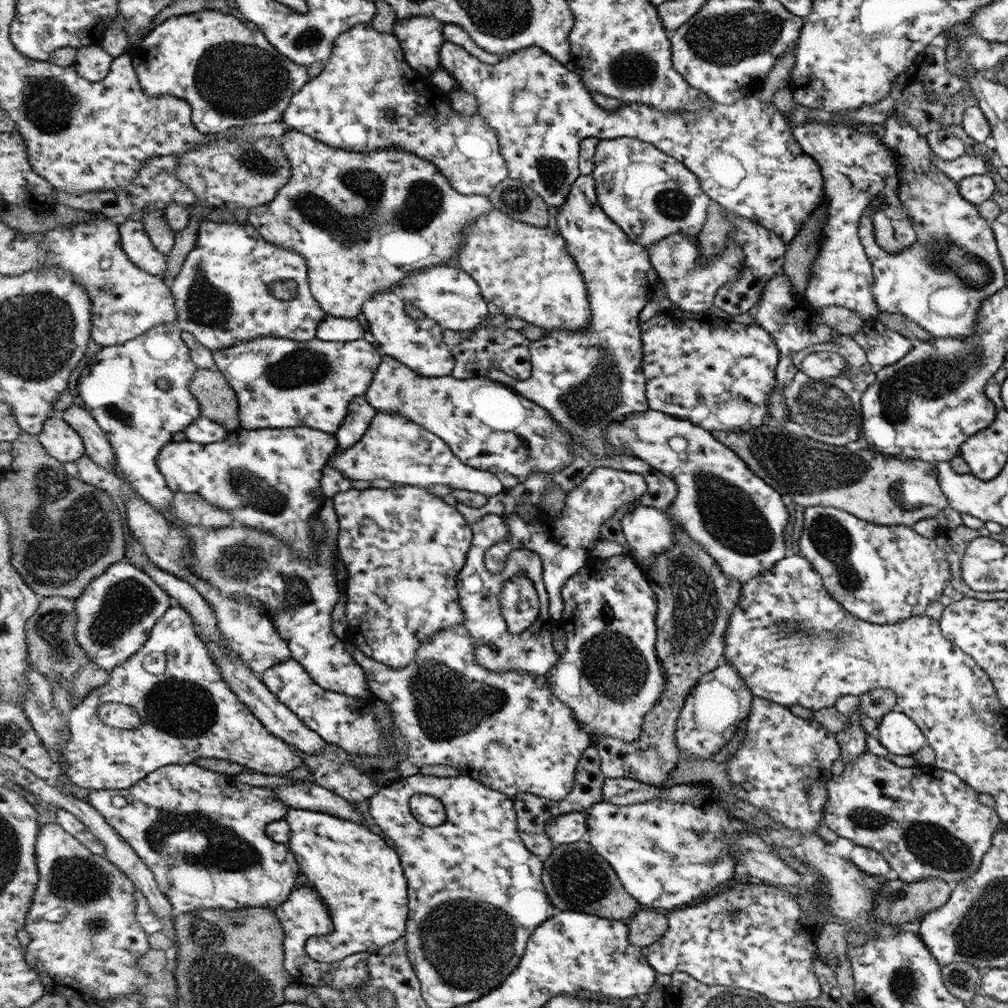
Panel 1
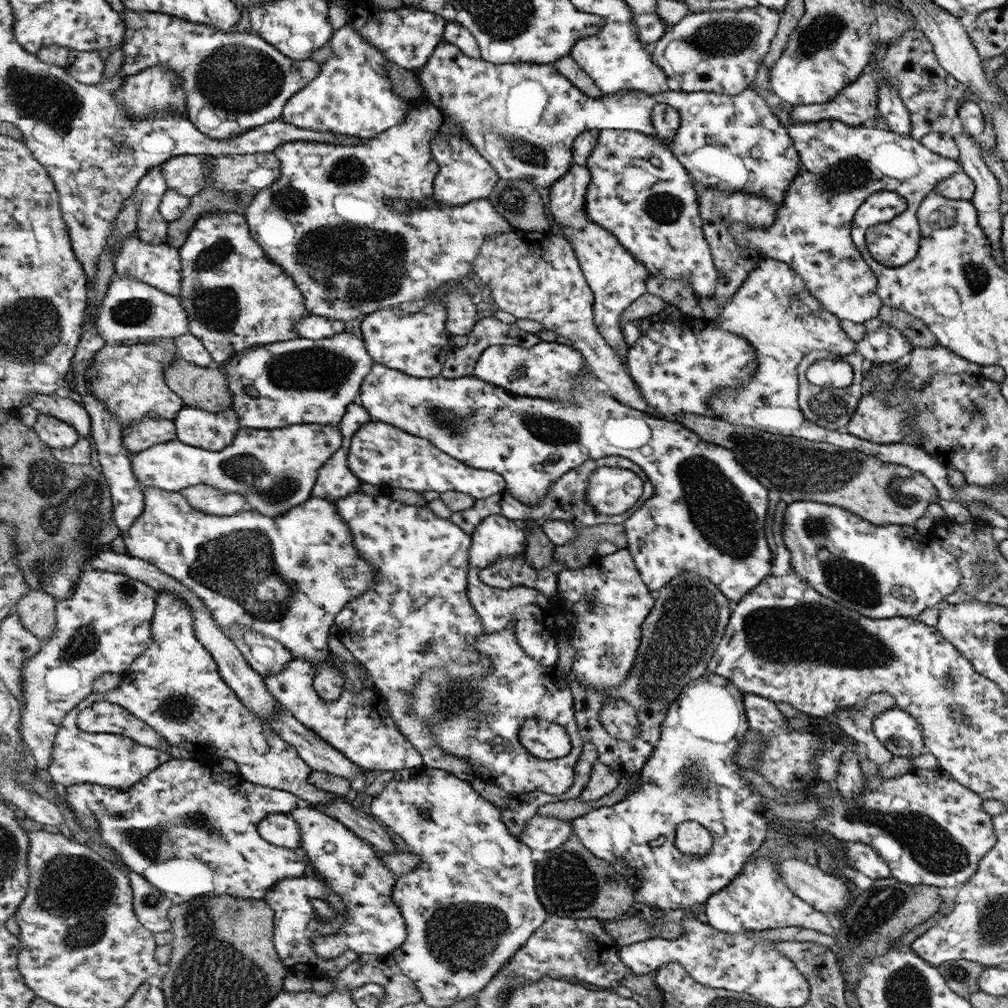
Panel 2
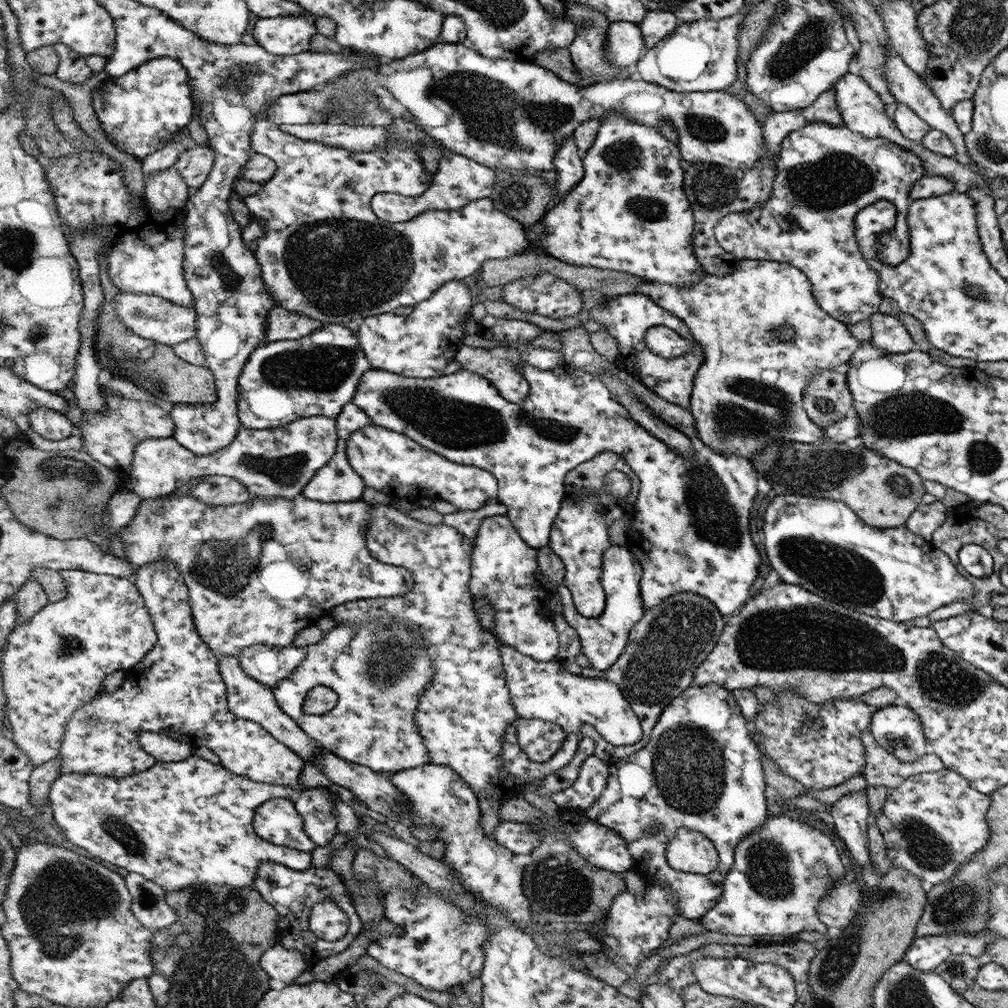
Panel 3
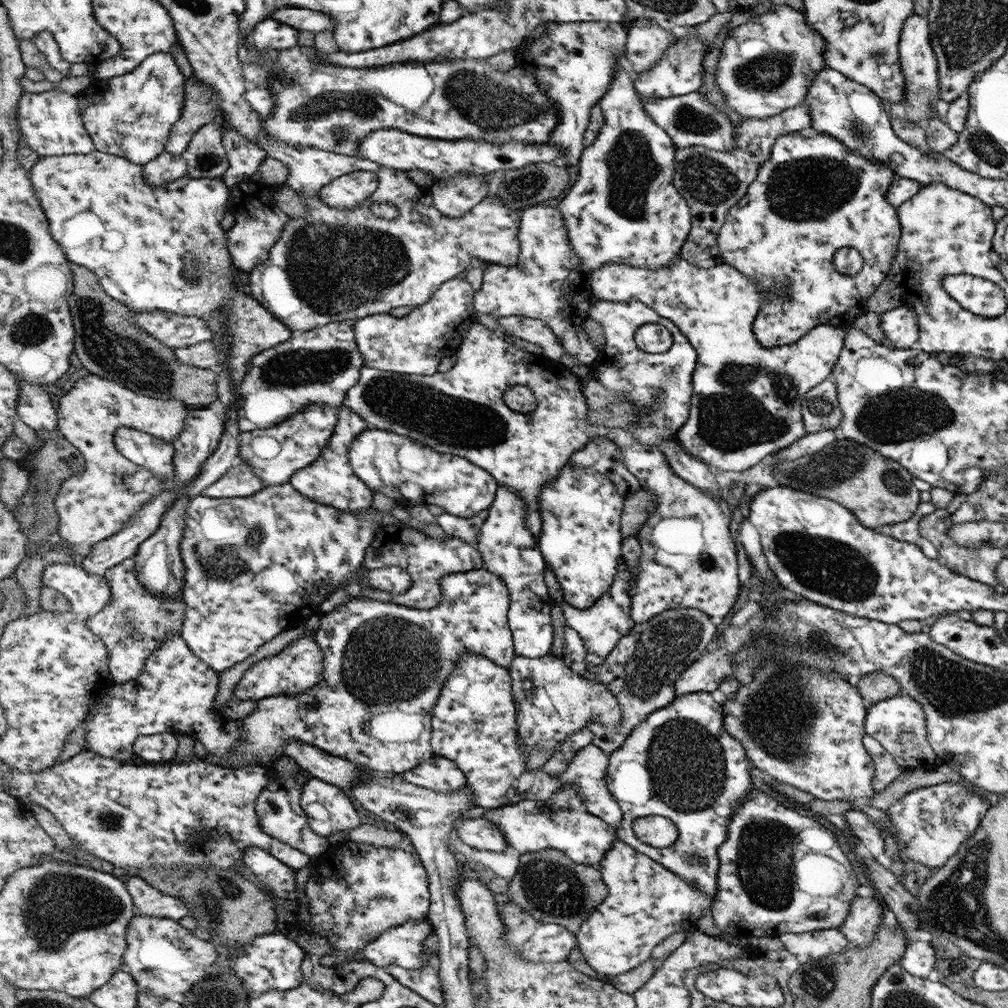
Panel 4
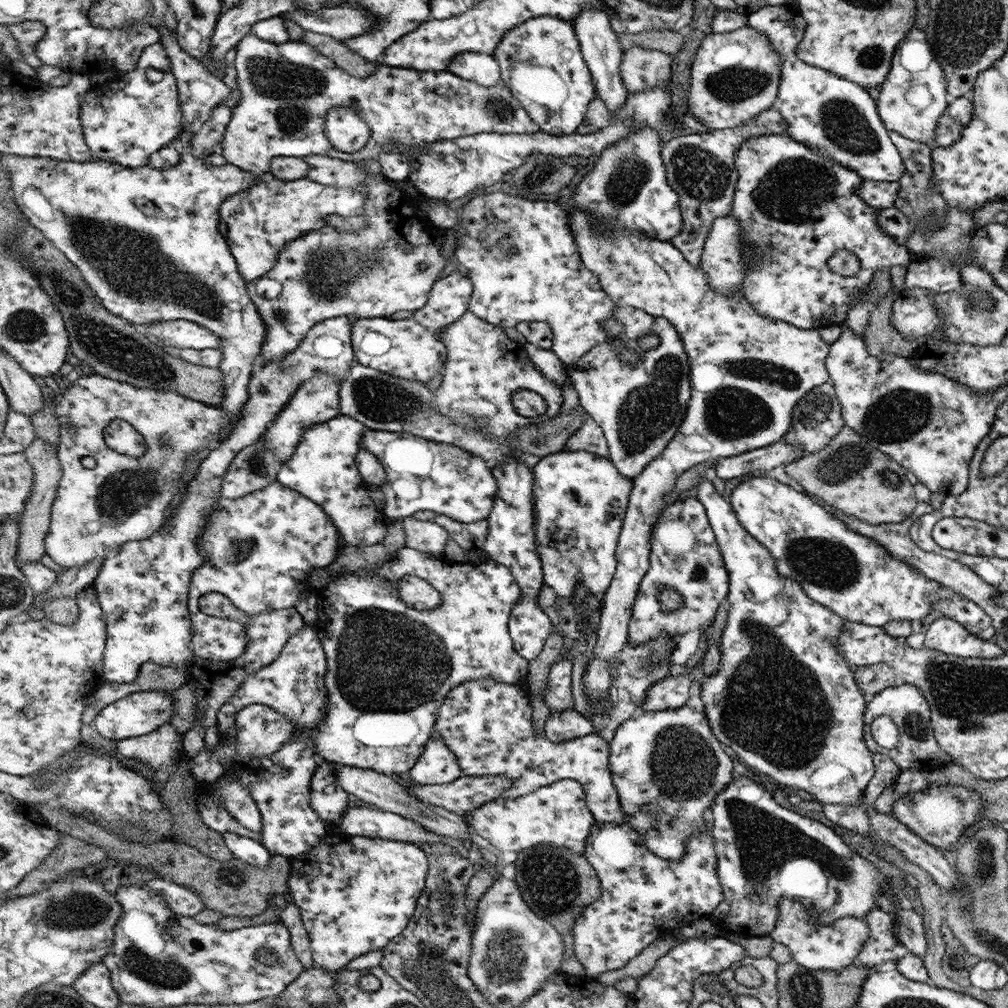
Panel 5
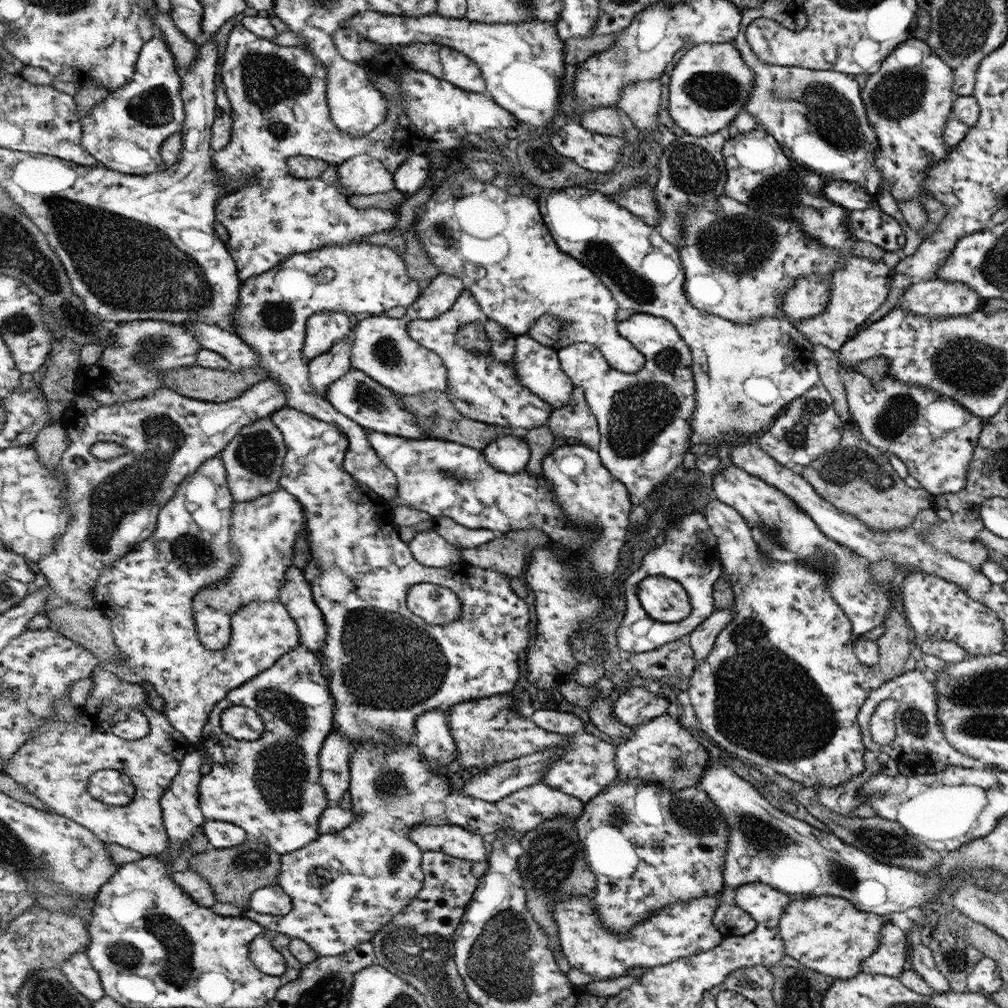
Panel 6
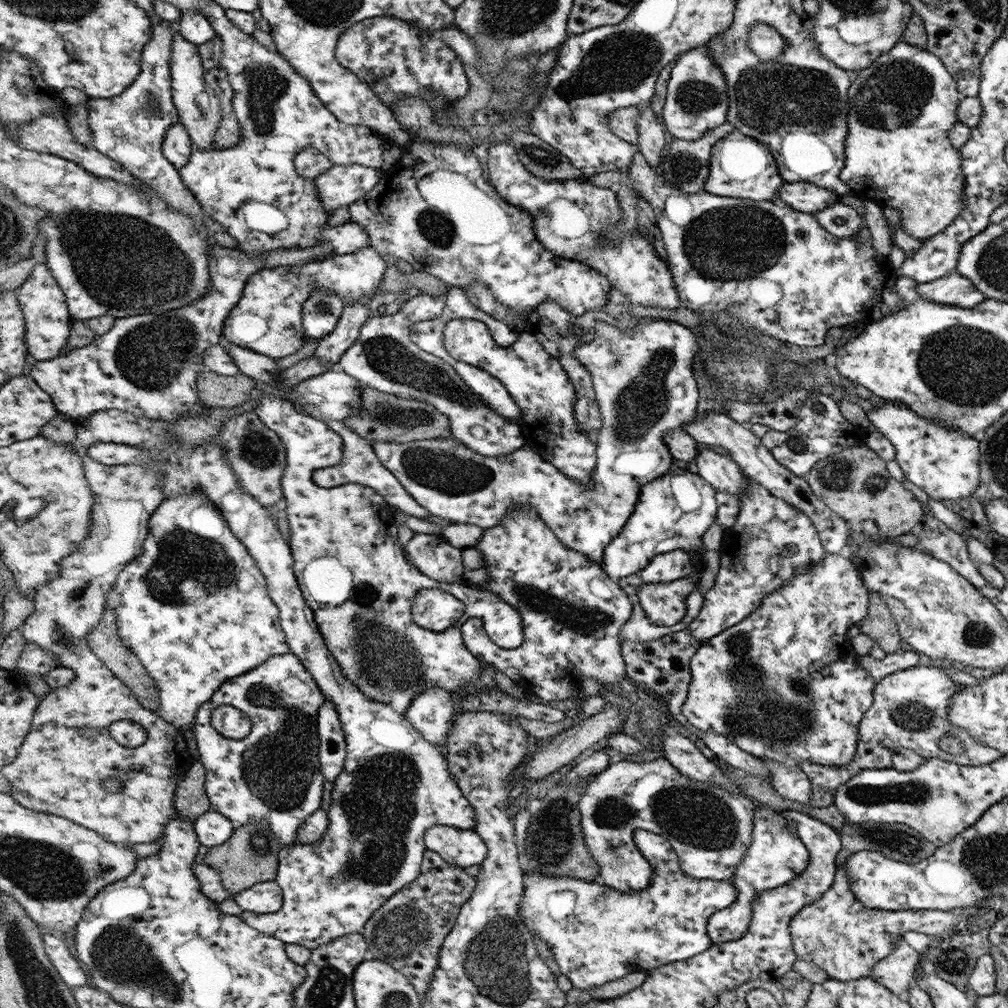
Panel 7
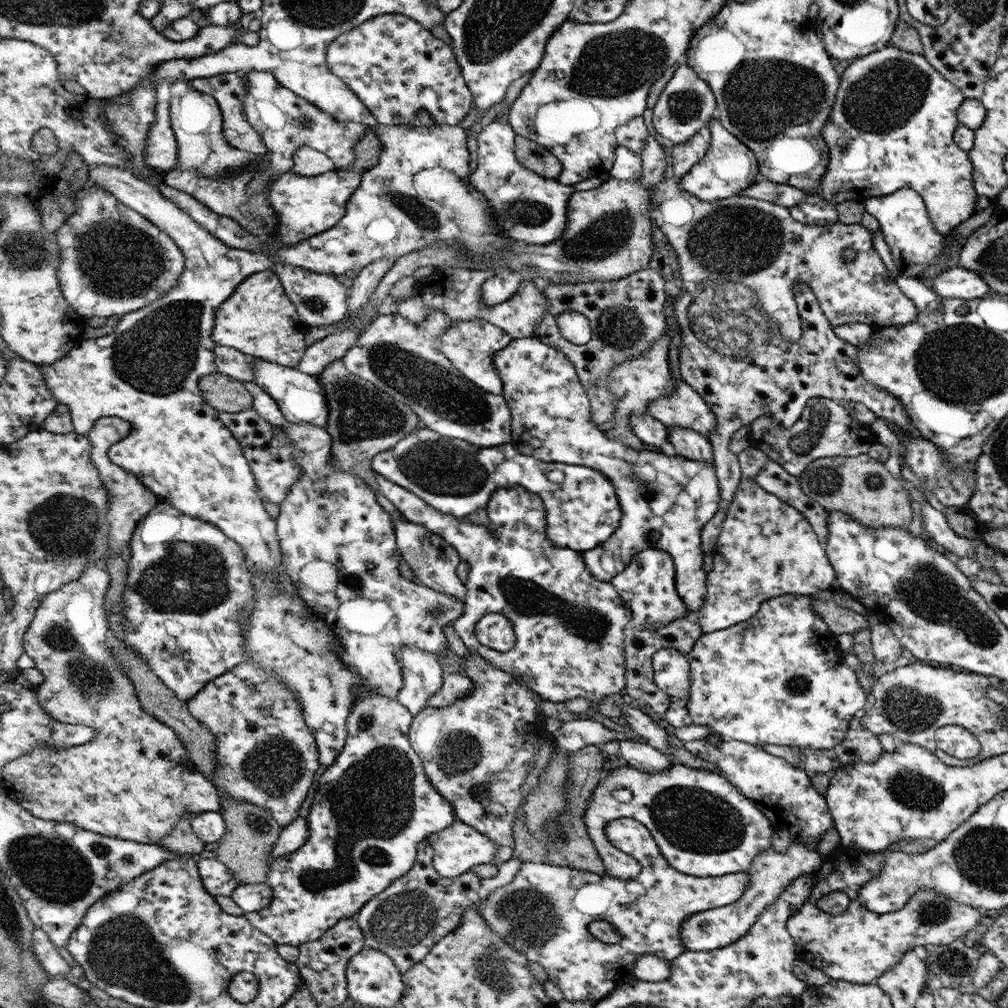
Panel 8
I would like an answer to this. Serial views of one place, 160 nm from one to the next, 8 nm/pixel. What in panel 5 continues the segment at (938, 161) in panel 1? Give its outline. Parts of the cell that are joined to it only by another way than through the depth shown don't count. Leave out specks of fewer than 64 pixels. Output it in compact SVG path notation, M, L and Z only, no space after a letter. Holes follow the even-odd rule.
M787 134L767 135L748 139L736 152L736 167L740 173L734 196L732 215L743 229L743 241L753 254L749 260L747 277L743 281L742 295L751 302L760 316L779 320L783 324L805 330L816 330L826 326L840 326L846 322L848 312L856 306L856 300L880 268L908 264L910 250L900 244L890 233L884 232L878 221L878 208L874 208L859 196L859 188L866 180L855 169L830 160L823 153L816 152L803 141ZM838 250L850 250L858 257L860 272L854 276L840 276L832 272L827 260Z

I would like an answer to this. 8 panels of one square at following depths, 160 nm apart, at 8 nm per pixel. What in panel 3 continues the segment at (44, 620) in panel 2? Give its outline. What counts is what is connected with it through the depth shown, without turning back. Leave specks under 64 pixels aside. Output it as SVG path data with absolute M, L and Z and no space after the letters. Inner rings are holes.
M32 578L20 589L15 599L22 621L31 621L52 603L45 586Z

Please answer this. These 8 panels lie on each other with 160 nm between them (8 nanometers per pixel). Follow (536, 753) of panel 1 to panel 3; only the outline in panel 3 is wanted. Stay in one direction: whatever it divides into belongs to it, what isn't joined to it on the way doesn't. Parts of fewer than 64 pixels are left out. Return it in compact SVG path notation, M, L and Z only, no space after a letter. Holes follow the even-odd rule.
M500 643L500 649L516 714L524 720L536 719L557 723L566 732L566 740L560 745L558 752L554 753L548 762L538 763L523 752L518 741L518 729L514 725L507 727L506 734L503 735L503 766L511 772L511 776L516 778L520 786L524 787L536 779L546 780L548 776L552 776L552 772L566 768L579 752L583 736L580 730L582 726L595 727L604 740L616 747L631 745L643 738L642 721L619 685L603 677L576 676L575 673L568 672L558 660L534 660L508 644Z

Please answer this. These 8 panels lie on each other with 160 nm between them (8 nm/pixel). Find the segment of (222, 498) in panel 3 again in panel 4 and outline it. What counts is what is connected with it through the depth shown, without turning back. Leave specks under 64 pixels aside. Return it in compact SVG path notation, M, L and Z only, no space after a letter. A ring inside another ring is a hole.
M237 460L227 474L204 493L210 498L238 498L256 494L262 488L263 482L252 467L246 461Z

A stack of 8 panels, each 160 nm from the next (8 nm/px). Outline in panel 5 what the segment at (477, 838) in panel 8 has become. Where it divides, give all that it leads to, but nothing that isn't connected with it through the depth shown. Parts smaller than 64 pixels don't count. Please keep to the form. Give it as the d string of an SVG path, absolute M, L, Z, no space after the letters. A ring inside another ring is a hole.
M348 806L347 815L337 828L341 830L342 835L378 837L414 845L418 842L438 844L441 840L446 840L445 836L427 831L418 823L399 816L398 813L385 812L371 806Z

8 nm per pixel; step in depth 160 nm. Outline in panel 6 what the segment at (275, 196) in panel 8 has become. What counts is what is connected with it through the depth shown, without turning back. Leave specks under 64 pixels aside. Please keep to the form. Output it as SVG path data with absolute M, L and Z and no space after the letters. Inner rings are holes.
M358 155L345 160L338 165L339 184L343 186L342 193L350 196L352 194L378 194L378 192L388 192L394 190L395 179L391 172L388 172L383 161L374 156Z

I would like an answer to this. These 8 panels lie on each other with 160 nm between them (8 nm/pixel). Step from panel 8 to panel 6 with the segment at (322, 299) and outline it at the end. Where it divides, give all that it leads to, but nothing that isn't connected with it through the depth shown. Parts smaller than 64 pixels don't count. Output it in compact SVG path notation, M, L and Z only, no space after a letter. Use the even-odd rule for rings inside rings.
M318 312L312 315L307 323L306 343L303 355L308 362L315 356L324 355L332 350L348 334L352 332L352 324L344 312Z

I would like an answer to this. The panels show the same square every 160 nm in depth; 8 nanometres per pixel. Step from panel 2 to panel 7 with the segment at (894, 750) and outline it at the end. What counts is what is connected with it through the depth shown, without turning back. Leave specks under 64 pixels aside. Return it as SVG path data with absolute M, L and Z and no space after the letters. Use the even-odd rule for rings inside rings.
M937 663L929 666L920 664L881 678L880 682L875 684L874 704L863 716L862 722L858 724L858 738L880 743L884 745L884 748L892 751L897 747L903 747L913 750L925 759L936 758L963 766L976 767L1000 759L1003 756L1002 752L979 743L967 733L967 730L948 720L951 699L959 687ZM943 734L951 734L959 738L963 744L964 753L953 756L940 750L938 743Z

